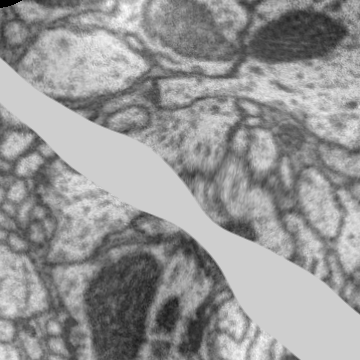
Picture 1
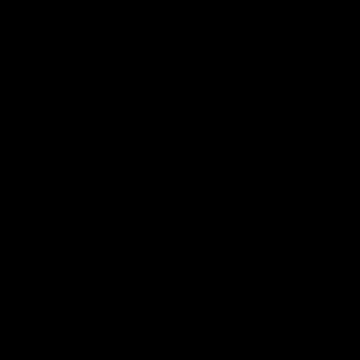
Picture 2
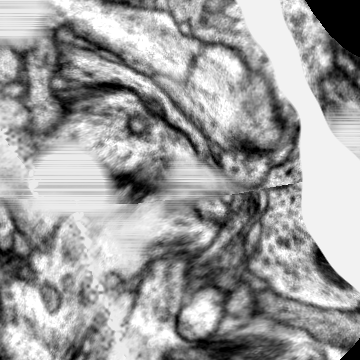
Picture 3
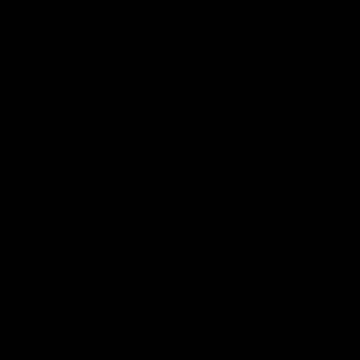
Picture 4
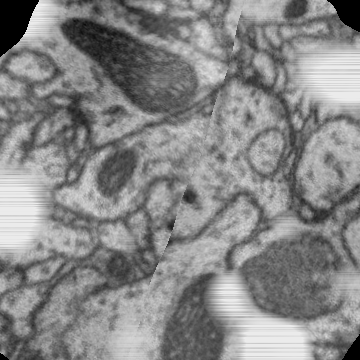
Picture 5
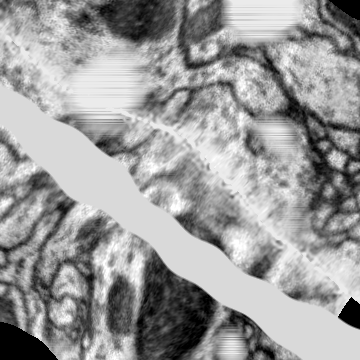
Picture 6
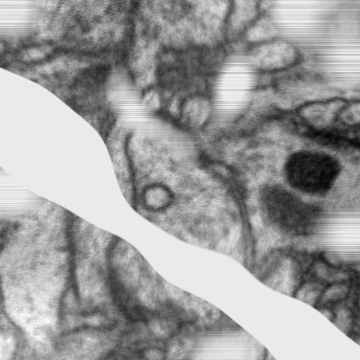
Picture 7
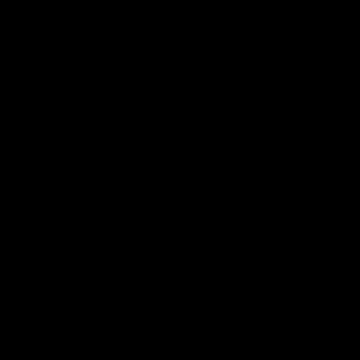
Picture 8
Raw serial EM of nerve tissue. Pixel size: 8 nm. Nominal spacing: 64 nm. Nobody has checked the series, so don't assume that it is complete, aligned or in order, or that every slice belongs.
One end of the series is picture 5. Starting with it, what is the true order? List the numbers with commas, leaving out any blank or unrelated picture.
5, 1, 6, 7, 3

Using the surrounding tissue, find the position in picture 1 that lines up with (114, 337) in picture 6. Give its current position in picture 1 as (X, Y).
(165, 344)

